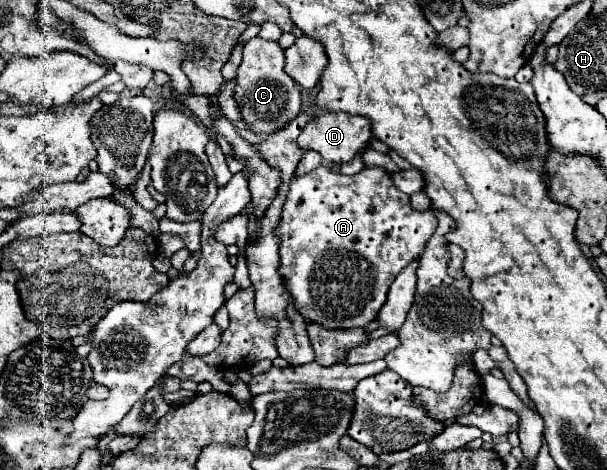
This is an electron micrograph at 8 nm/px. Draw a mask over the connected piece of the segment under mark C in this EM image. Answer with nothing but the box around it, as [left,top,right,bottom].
[233,36,301,134]

